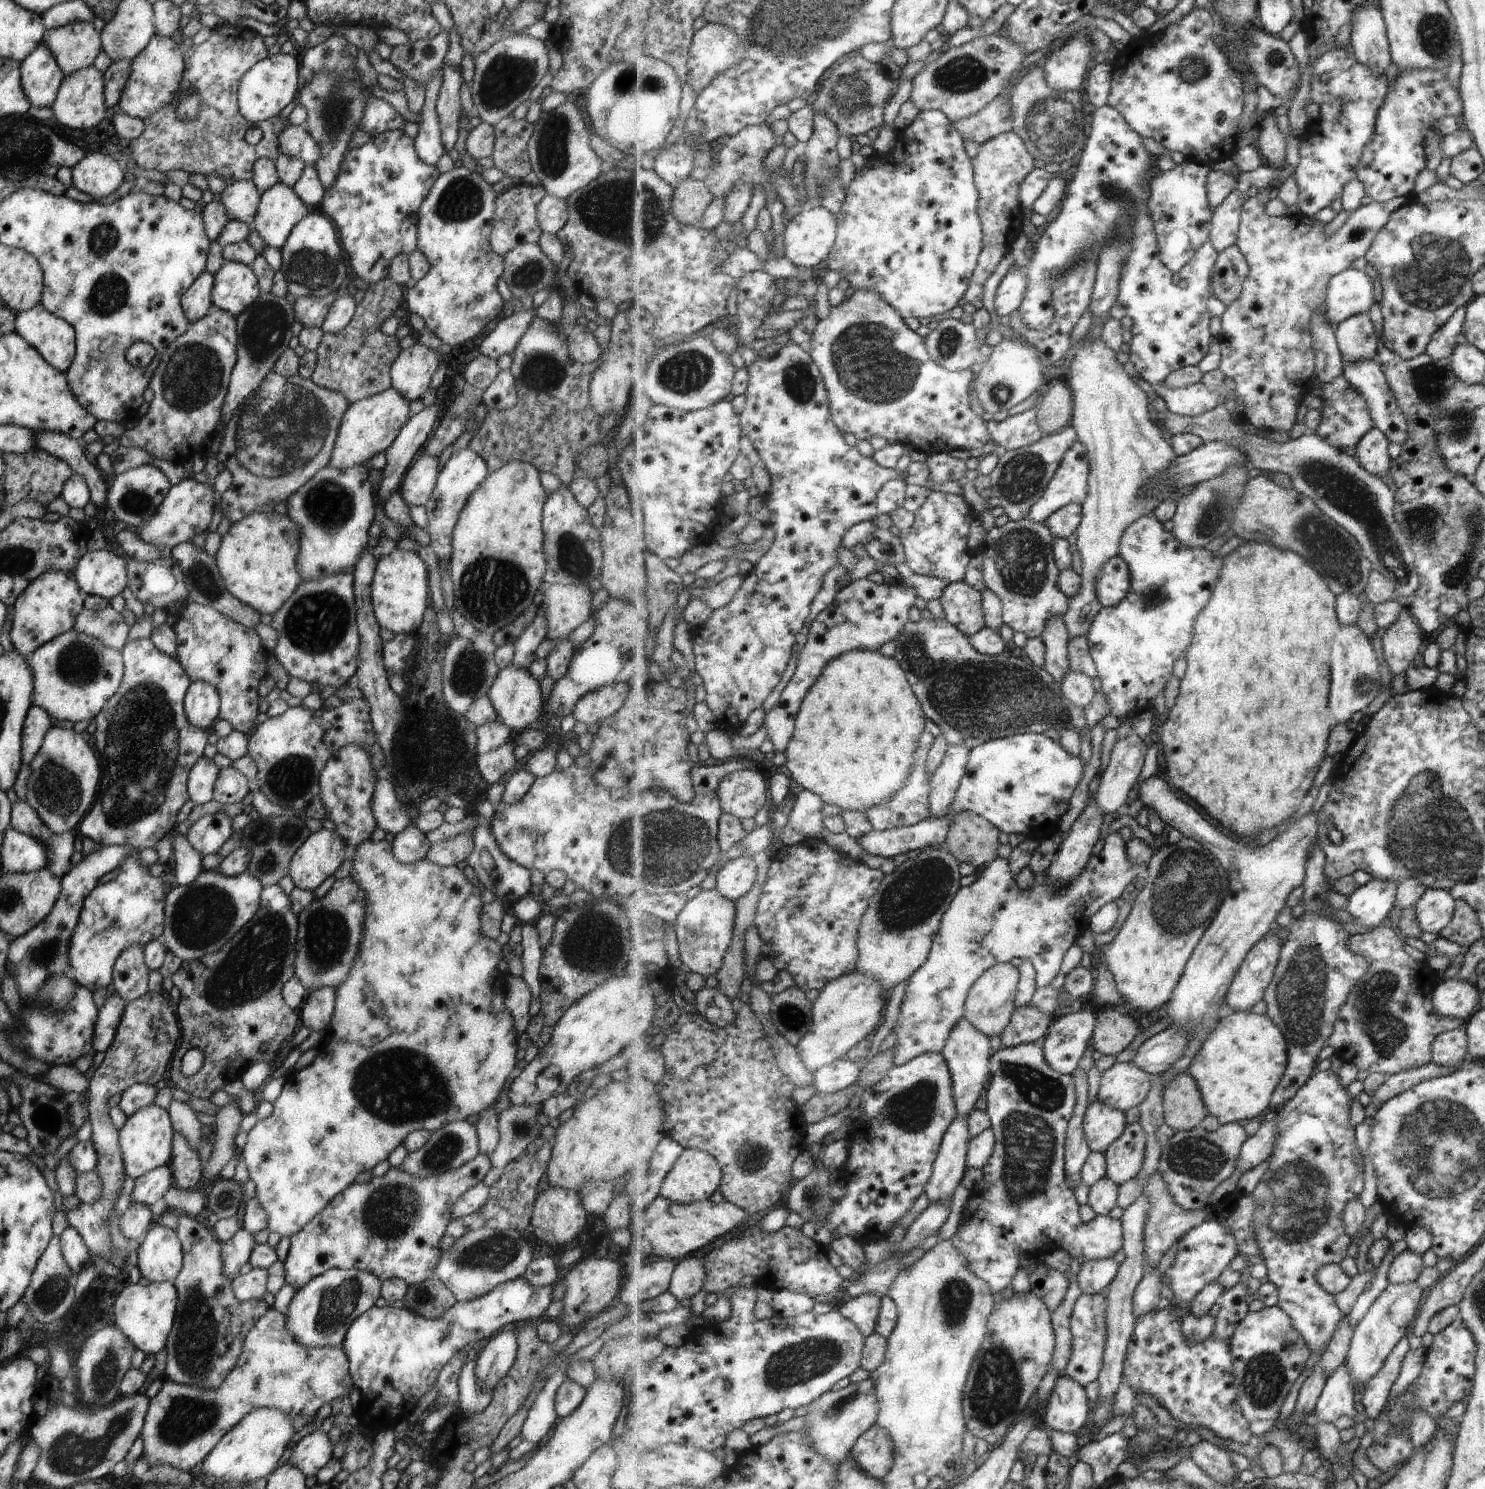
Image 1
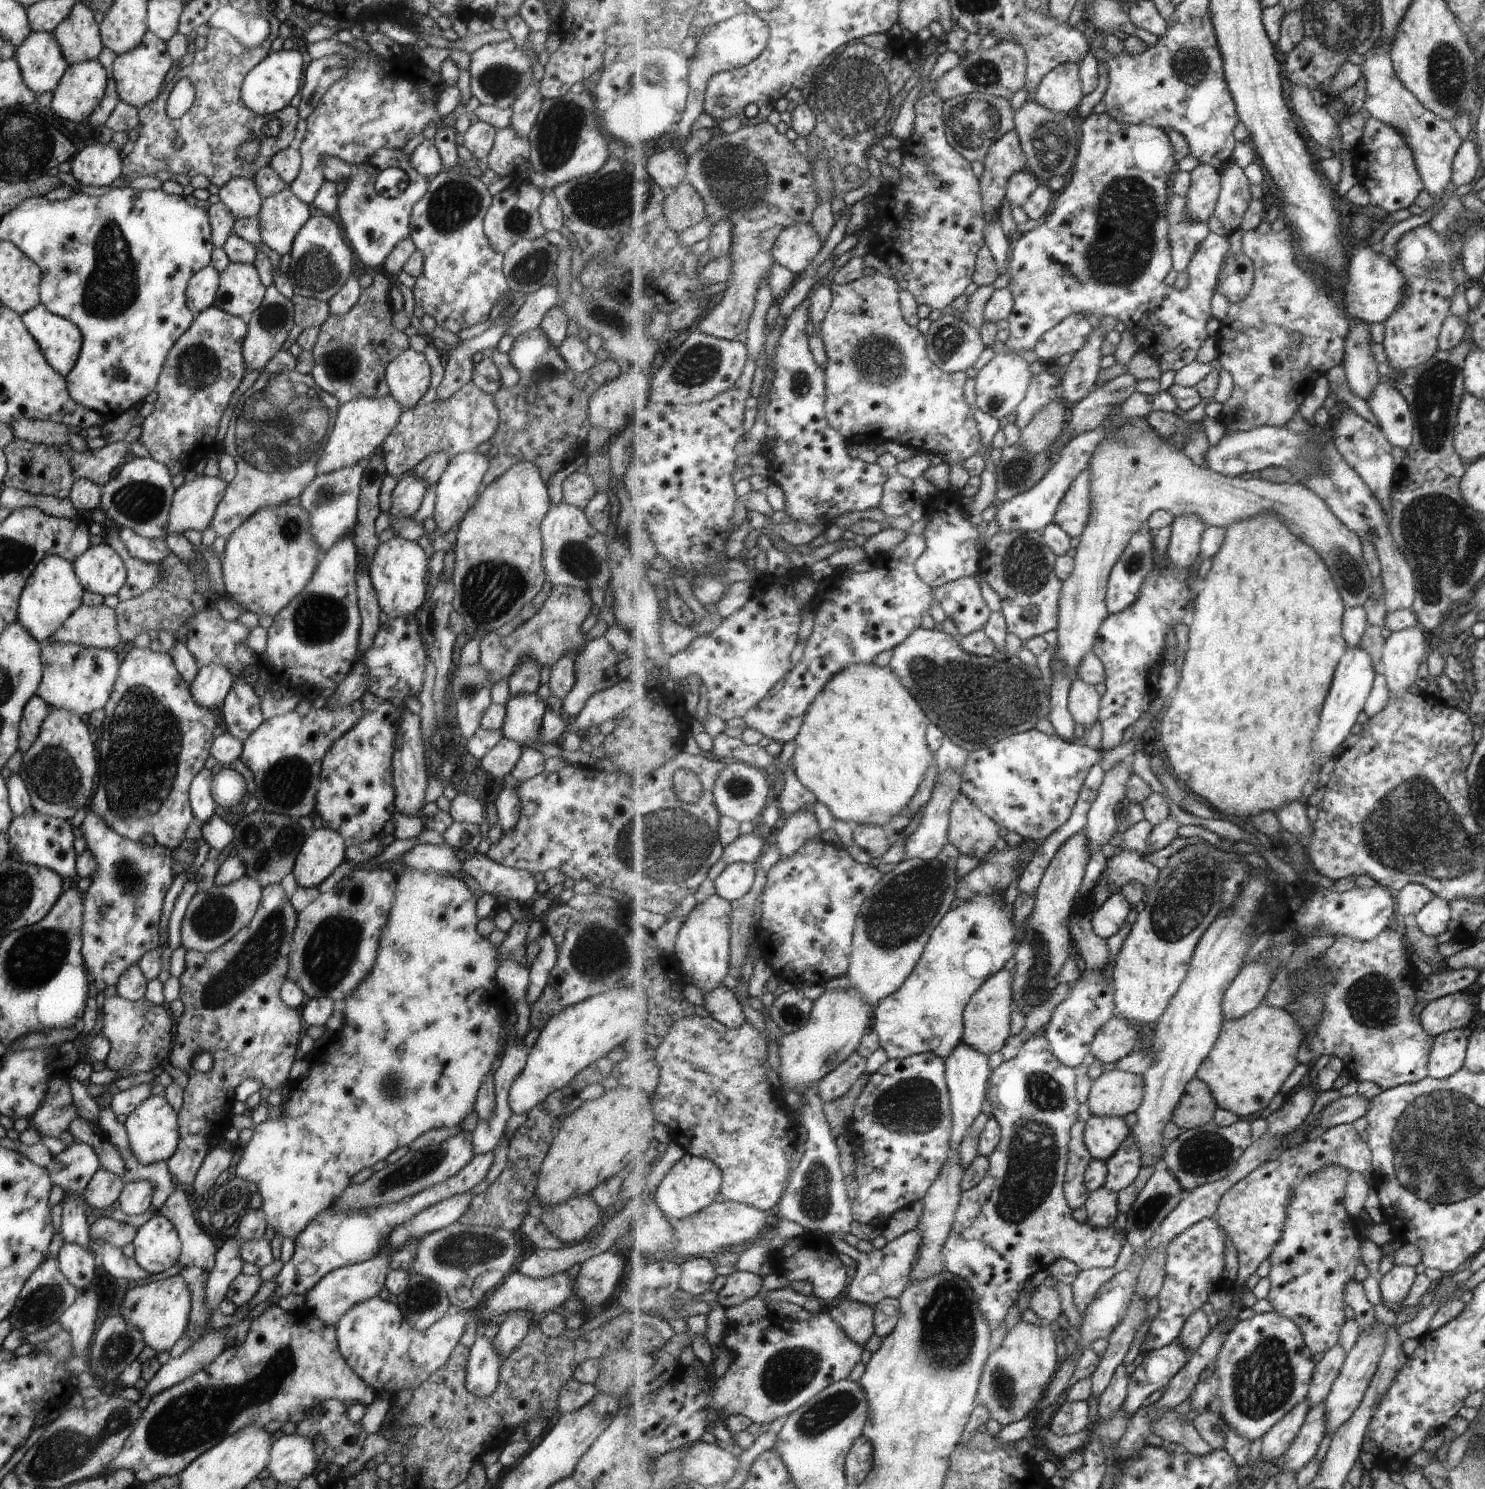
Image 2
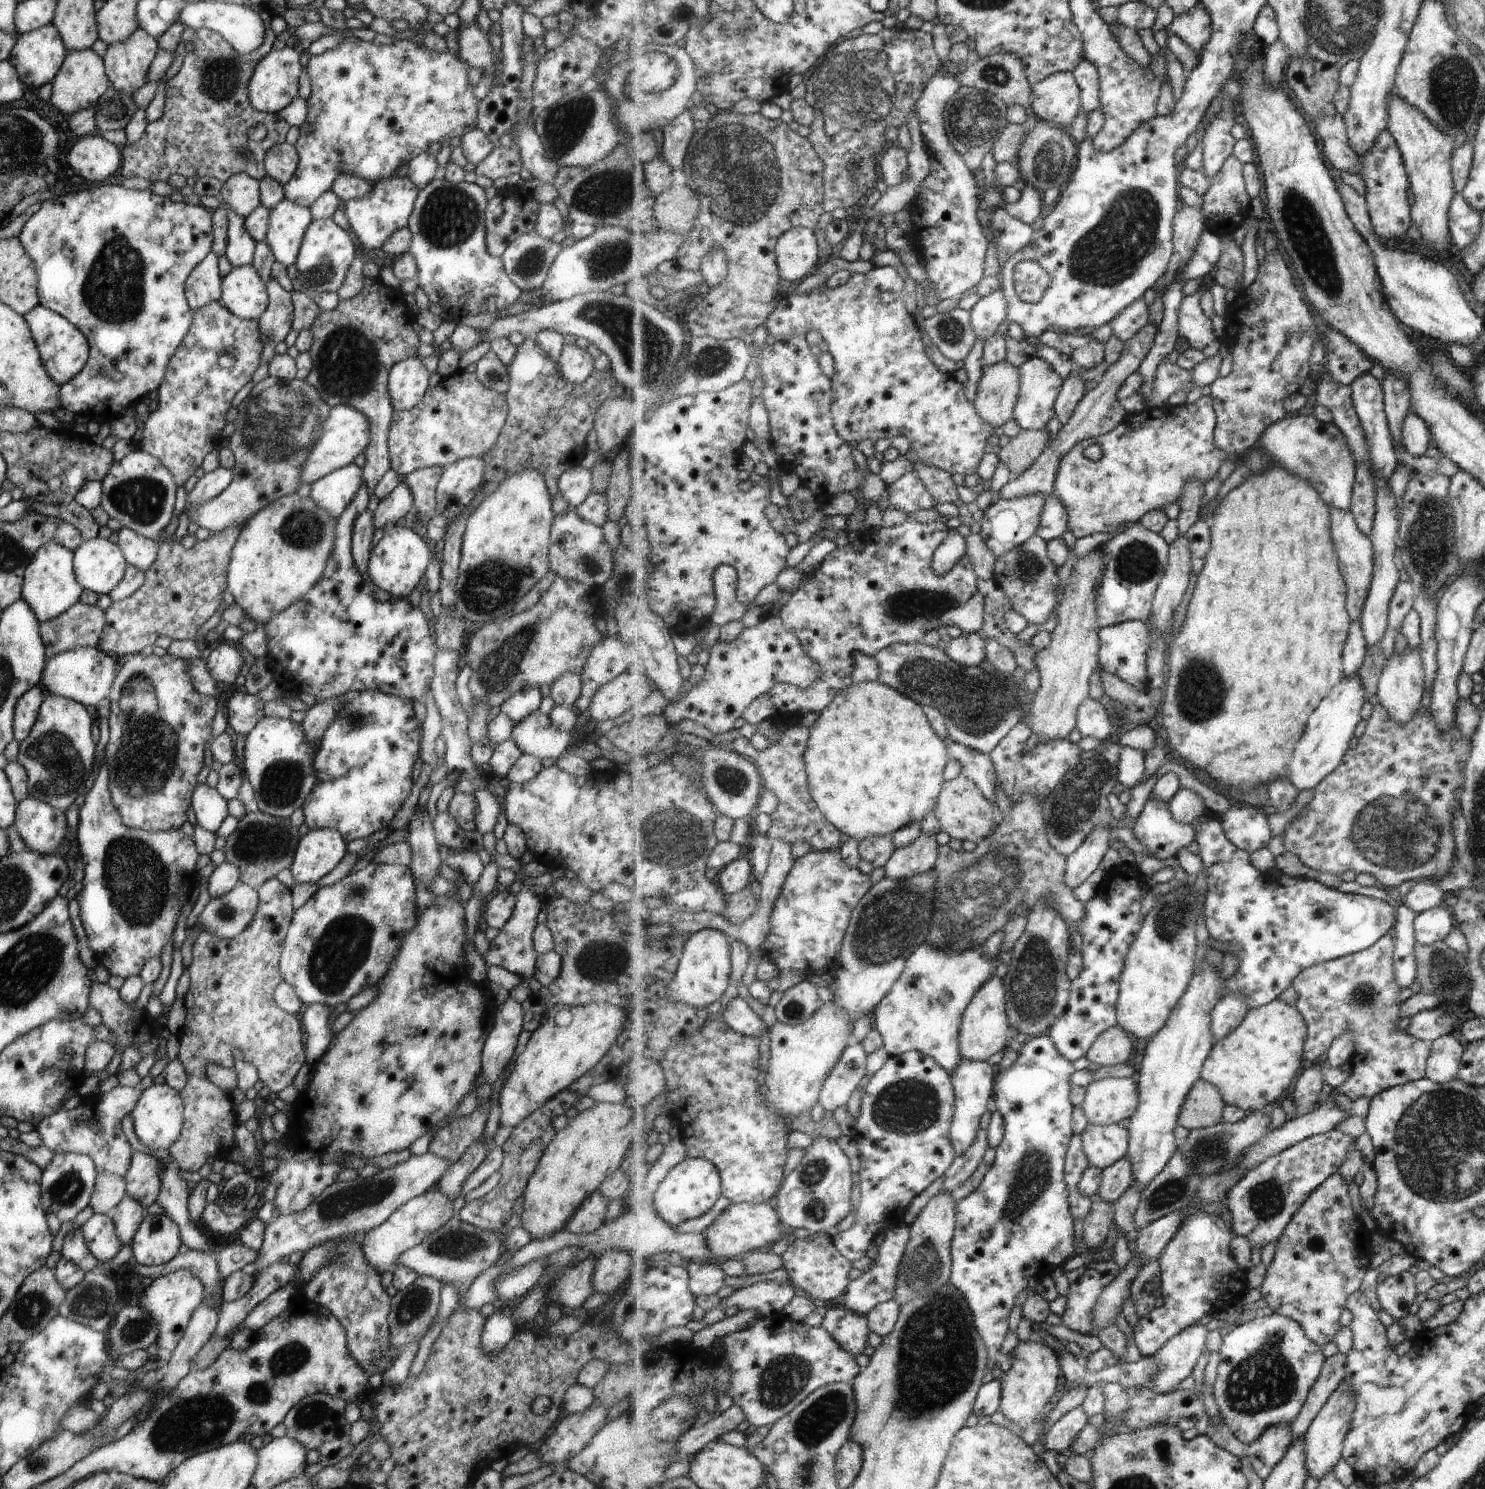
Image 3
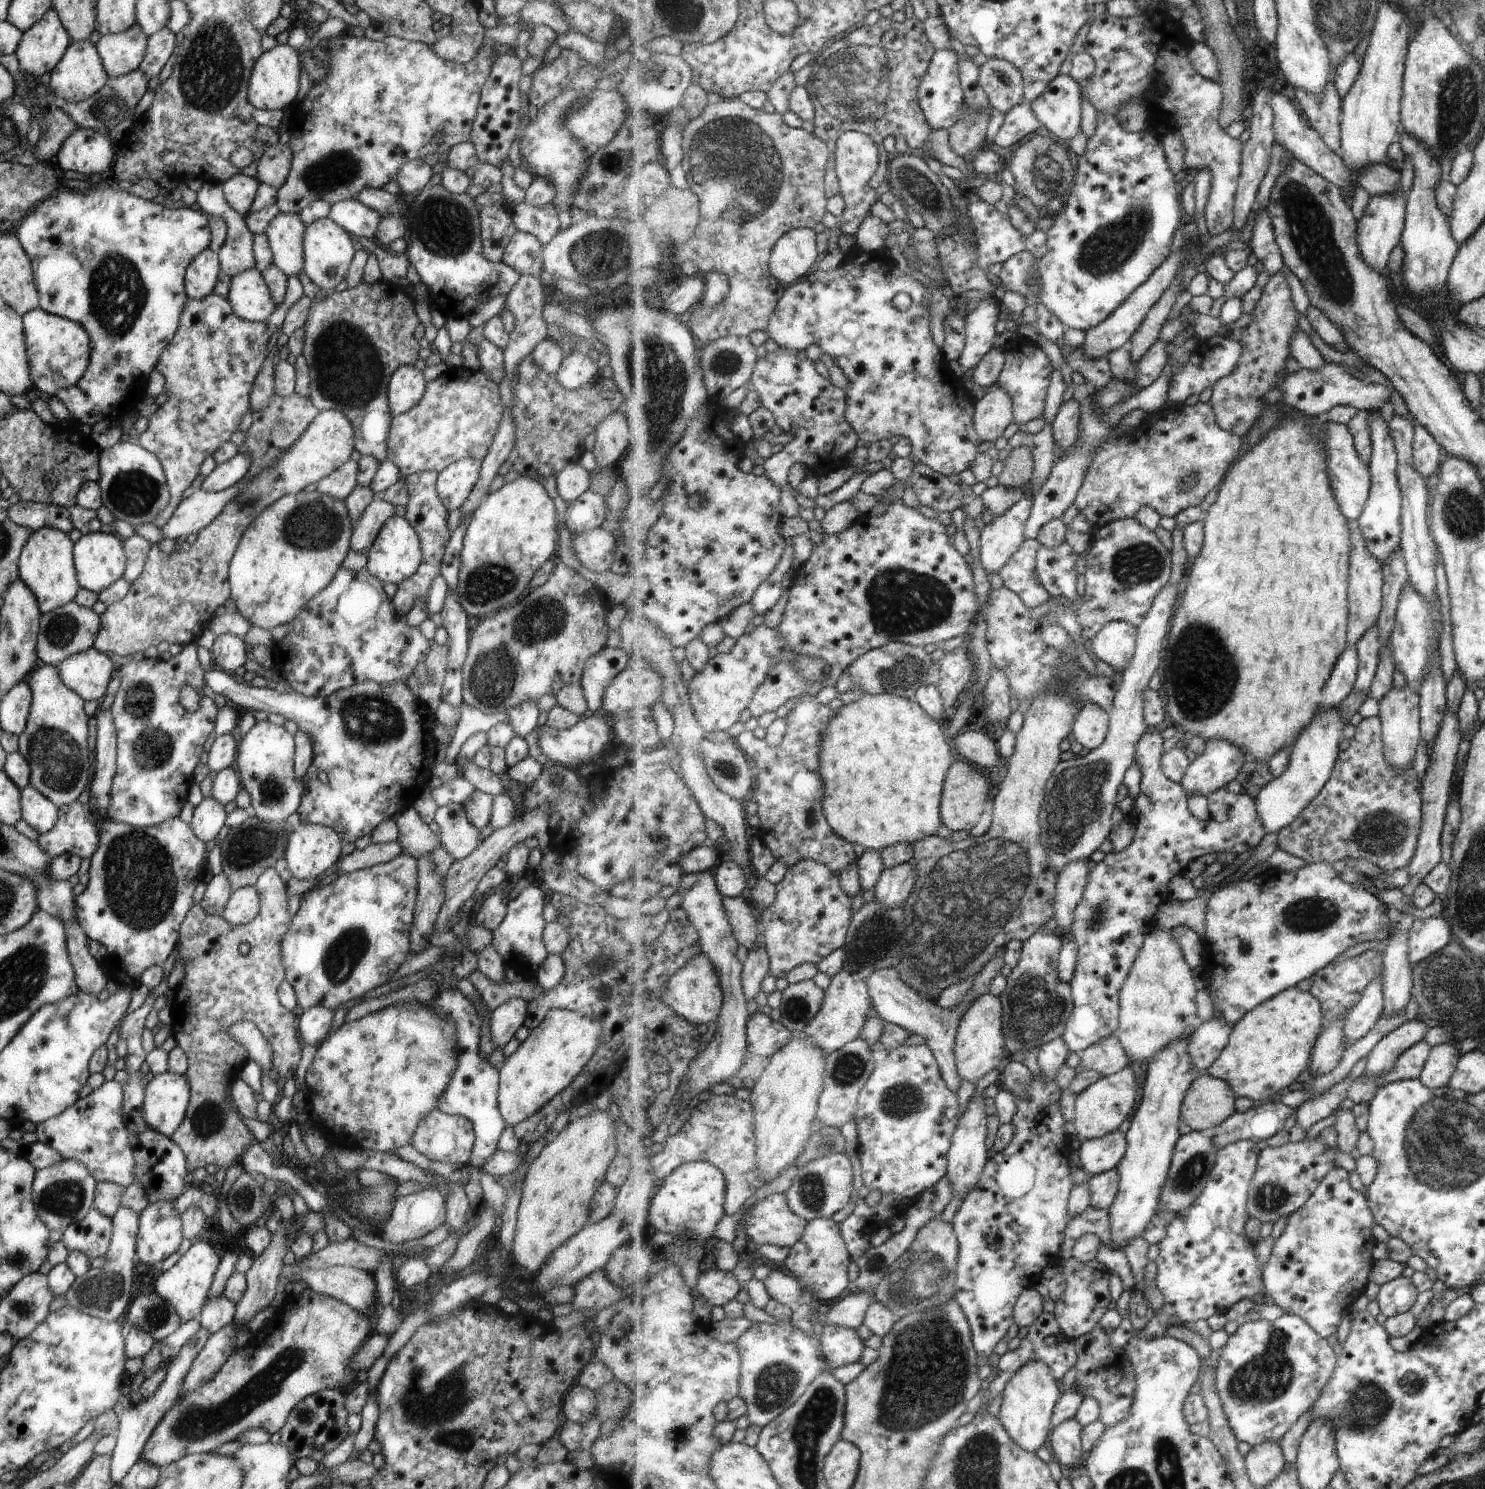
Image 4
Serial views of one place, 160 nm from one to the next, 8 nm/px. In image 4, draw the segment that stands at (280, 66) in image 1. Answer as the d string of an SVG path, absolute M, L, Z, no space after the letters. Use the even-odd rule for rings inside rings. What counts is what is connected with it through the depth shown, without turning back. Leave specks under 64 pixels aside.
M277 43L273 48L263 51L253 63L251 74L248 80L248 101L255 109L282 110L293 106L293 99L297 96L299 84L299 72L302 64L297 51L289 44Z

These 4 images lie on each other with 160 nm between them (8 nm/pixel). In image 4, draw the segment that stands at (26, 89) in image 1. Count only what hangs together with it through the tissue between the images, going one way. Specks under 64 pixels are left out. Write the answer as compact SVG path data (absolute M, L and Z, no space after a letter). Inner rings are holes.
M49 9L33 26L22 32L14 50L22 73L40 77L57 64L70 43L57 13Z

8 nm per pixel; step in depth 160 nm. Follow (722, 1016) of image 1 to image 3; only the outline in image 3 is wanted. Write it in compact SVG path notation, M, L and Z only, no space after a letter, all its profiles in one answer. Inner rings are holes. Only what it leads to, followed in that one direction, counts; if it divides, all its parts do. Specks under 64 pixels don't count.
M736 996L731 999L722 1012L723 1020L739 1034L757 1037L765 1034L763 1020L743 998Z

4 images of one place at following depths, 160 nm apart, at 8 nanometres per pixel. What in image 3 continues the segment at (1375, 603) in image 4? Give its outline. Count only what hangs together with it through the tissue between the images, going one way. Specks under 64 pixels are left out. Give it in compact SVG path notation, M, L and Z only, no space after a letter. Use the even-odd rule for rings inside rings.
M1329 506L1330 525L1335 540L1335 548L1339 548L1339 564L1343 564L1343 576L1349 586L1349 598L1347 598L1347 610L1353 621L1360 621L1370 588L1374 582L1374 544L1372 540L1359 528L1358 521L1351 511L1344 511L1340 508Z

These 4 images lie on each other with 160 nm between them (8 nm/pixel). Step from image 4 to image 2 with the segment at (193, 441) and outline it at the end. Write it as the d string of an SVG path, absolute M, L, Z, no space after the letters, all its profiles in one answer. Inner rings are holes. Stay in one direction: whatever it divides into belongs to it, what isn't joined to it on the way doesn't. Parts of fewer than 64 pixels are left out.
M209 306L192 320L190 327L183 332L167 351L159 371L155 391L157 399L152 413L149 413L139 425L139 442L148 450L149 457L164 464L171 476L193 469L201 458L209 456L214 450L213 437L222 412L227 408L229 398L245 376L246 366L241 354L241 343L246 333L246 324L240 317Z

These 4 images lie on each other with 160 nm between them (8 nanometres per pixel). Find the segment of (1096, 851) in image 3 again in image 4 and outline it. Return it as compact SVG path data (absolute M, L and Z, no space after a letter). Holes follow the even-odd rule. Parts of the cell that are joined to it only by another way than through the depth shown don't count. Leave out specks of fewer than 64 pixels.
M1089 859L1070 862L1058 874L1056 895L1056 916L1058 931L1068 935L1074 917L1074 910L1083 900L1091 869L1087 868Z

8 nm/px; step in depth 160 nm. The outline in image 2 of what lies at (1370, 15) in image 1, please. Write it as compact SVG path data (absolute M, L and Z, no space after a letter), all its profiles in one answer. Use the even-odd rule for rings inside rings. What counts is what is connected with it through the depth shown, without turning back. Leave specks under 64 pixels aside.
M1380 45L1373 47L1359 66L1366 81L1367 99L1363 104L1366 115L1395 127L1408 140L1423 179L1423 188L1430 197L1435 196L1438 200L1445 184L1449 182L1449 172L1453 168L1451 158L1454 158L1453 154L1457 154L1458 148L1462 146L1459 136L1455 134L1456 130L1419 103L1418 97L1397 76L1391 55Z

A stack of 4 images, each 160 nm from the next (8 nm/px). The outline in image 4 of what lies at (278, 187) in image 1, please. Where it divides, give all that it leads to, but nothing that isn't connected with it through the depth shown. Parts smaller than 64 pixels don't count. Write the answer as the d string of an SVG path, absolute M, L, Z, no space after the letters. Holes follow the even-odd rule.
M280 212L271 217L264 233L271 252L272 264L287 276L302 270L302 236L304 222L298 213Z

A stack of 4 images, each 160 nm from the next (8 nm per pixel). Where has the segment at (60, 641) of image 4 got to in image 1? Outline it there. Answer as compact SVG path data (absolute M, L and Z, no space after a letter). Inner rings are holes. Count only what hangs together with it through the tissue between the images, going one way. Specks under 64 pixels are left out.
M109 605L94 611L83 608L74 619L71 629L101 640L105 647L121 652L127 642L130 626Z

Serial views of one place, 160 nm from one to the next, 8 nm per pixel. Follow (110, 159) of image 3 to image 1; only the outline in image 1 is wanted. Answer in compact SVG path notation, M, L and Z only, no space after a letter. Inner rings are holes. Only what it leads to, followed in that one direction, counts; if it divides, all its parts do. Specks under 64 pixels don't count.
M93 152L85 155L71 168L72 187L92 198L115 192L123 178L123 166L108 154Z

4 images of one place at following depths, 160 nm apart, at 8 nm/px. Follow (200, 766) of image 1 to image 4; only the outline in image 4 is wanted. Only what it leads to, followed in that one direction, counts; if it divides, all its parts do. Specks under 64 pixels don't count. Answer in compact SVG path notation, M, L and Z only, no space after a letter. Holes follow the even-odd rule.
M213 796L202 798L199 804L194 806L189 826L197 838L205 843L217 838L217 832L223 826L226 817L223 807L224 805Z

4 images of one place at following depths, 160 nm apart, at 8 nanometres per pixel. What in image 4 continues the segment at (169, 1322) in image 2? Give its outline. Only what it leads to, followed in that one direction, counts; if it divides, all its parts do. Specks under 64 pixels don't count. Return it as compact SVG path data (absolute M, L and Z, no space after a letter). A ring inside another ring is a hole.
M195 1238L189 1249L178 1258L174 1265L163 1271L153 1282L153 1292L157 1293L174 1308L181 1323L197 1318L204 1305L213 1273L219 1264L220 1256L207 1241Z

